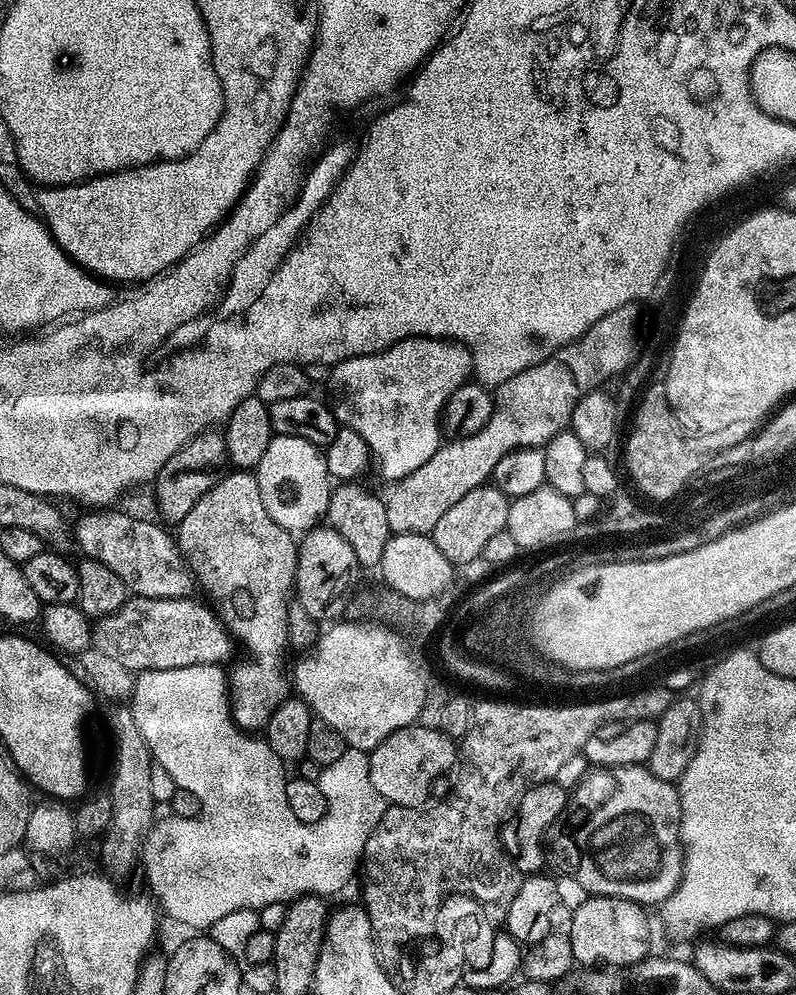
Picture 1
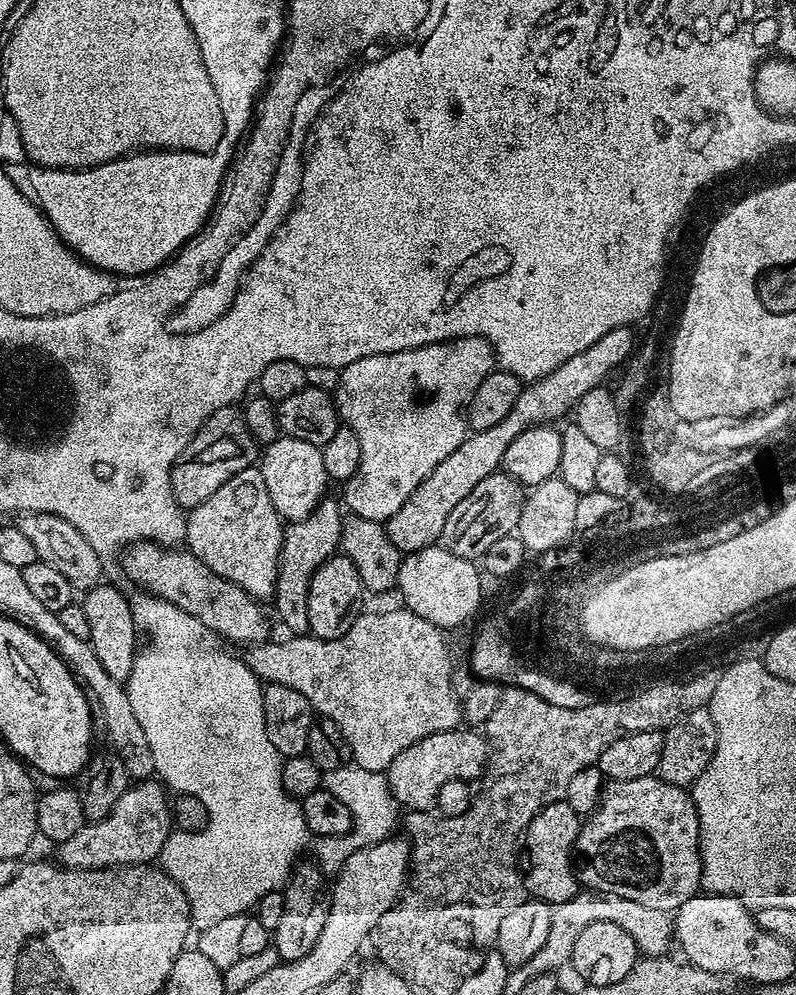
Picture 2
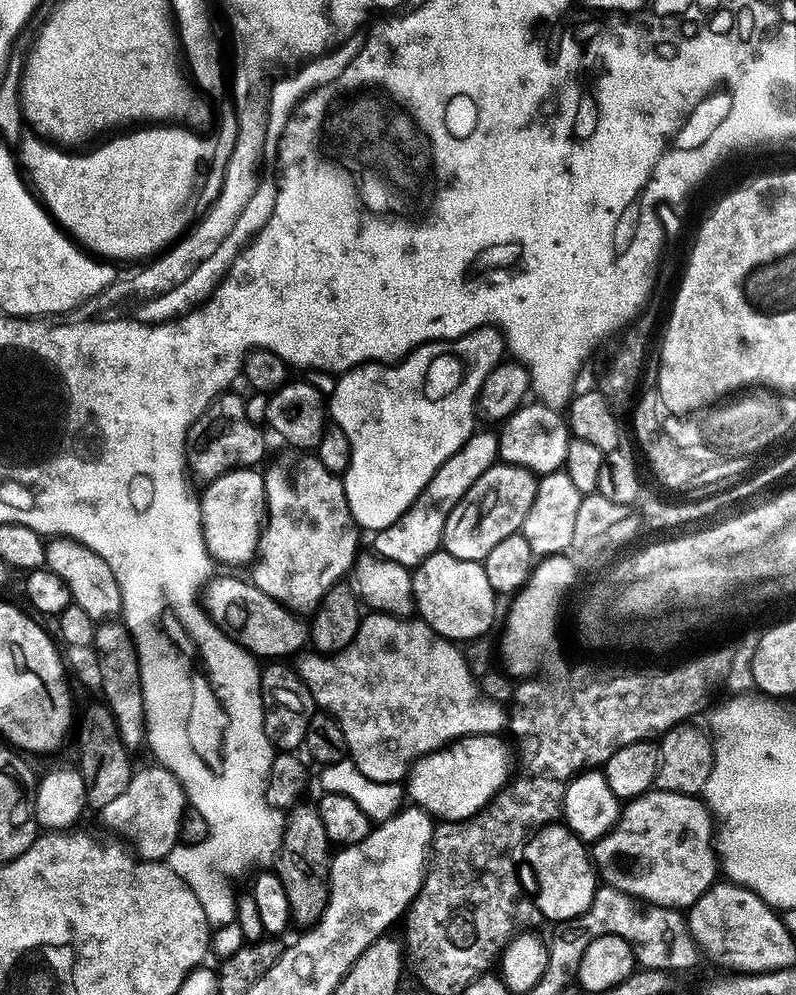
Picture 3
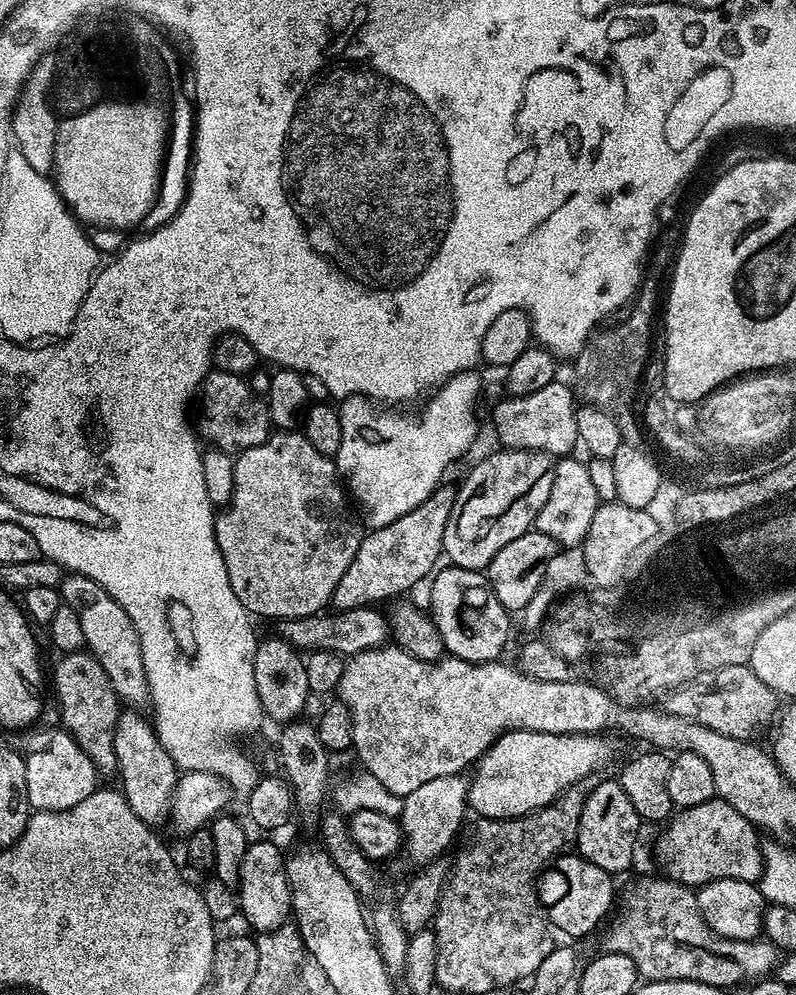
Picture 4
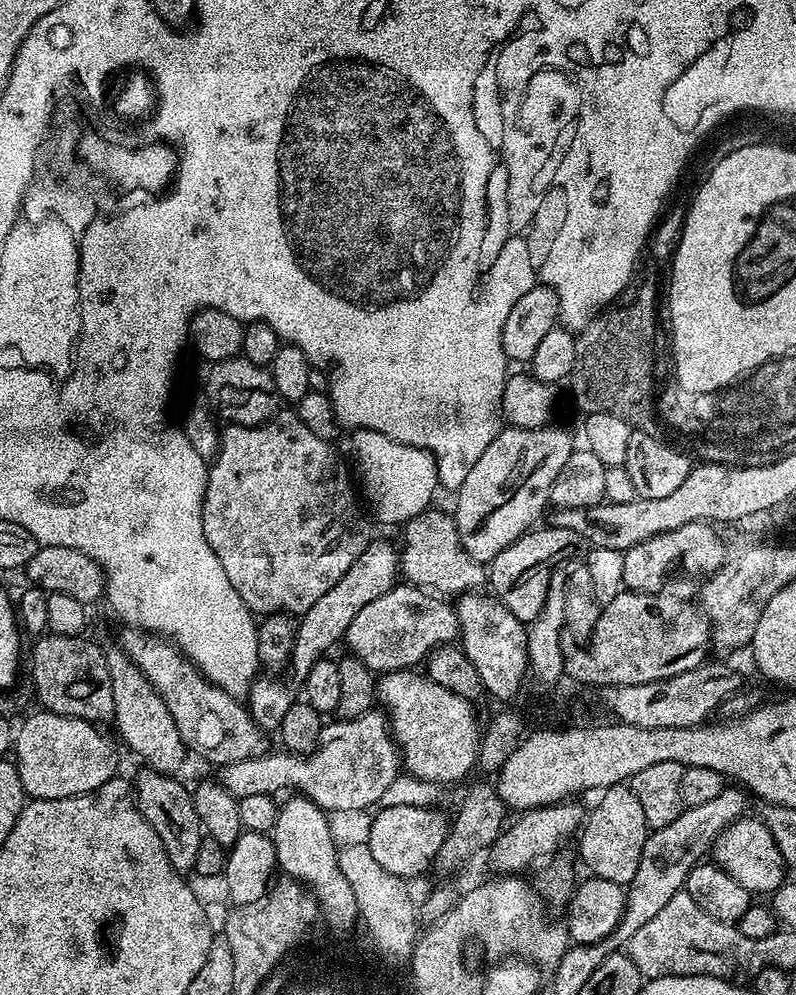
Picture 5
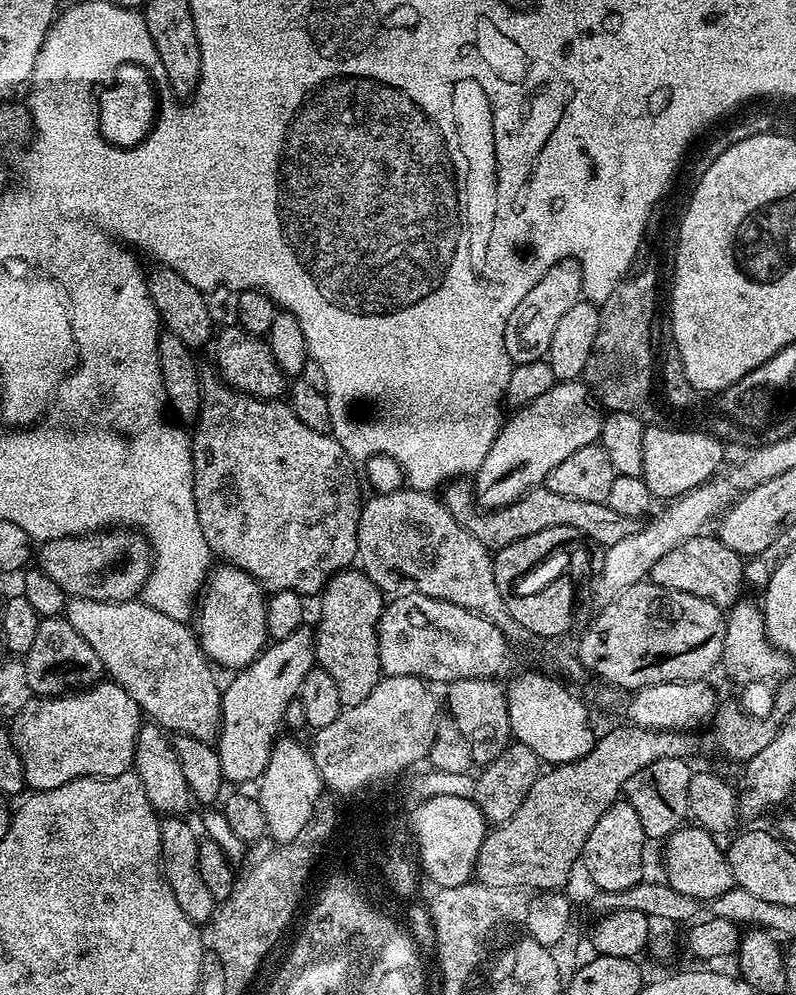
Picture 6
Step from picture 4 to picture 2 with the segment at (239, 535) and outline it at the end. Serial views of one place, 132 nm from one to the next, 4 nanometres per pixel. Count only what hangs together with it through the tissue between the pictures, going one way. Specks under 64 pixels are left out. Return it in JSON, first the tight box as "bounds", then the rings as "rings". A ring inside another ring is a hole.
{"bounds":[276,498,345,634],"rings":[[[324,498],[308,517],[301,520],[293,520],[284,529],[284,541],[280,551],[280,569],[276,579],[276,612],[280,620],[292,634],[304,634],[308,632],[308,619],[310,618],[310,582],[322,566],[324,560],[337,555],[340,548],[340,535],[345,517],[340,516],[341,505],[330,498]]]}

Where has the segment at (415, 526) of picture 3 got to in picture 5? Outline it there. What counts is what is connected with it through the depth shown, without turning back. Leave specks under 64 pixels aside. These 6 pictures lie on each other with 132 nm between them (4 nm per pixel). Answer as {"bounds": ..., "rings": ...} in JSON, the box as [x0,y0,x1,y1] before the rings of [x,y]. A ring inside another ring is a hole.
{"bounds":[290,539,400,681],"rings":[[[373,539],[372,543],[358,554],[354,566],[338,578],[338,582],[331,590],[326,590],[310,610],[306,610],[299,617],[296,626],[296,637],[294,638],[294,650],[290,661],[290,672],[297,676],[297,681],[304,681],[310,674],[310,666],[314,662],[325,659],[326,654],[336,643],[343,641],[348,634],[350,622],[354,622],[354,617],[358,615],[358,610],[366,606],[369,602],[374,602],[374,598],[382,598],[391,588],[398,583],[398,573],[400,570],[400,553],[397,545],[392,545],[388,540]]]}

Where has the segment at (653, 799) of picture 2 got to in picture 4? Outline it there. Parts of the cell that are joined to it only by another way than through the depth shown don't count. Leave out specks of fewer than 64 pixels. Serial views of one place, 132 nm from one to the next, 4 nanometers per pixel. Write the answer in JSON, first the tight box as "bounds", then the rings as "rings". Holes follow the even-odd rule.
{"bounds":[656,798,764,886],"rings":[[[722,798],[681,808],[664,826],[664,833],[656,840],[656,860],[668,871],[665,873],[669,880],[689,886],[703,886],[711,880],[756,882],[764,873],[764,852],[760,848],[761,837],[756,825],[742,818],[742,814],[738,814],[738,810]]]}

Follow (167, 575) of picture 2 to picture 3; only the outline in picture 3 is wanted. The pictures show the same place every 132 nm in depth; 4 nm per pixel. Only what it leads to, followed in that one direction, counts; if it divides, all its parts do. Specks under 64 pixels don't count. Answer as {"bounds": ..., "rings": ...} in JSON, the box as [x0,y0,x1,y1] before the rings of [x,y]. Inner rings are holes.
{"bounds":[202,575,310,658],"rings":[[[215,575],[207,585],[202,600],[211,620],[231,638],[238,646],[251,652],[257,658],[288,658],[295,657],[303,644],[310,640],[310,628],[304,624],[299,615],[290,608],[285,608],[274,598],[262,594],[247,579],[239,580],[236,576]]]}

